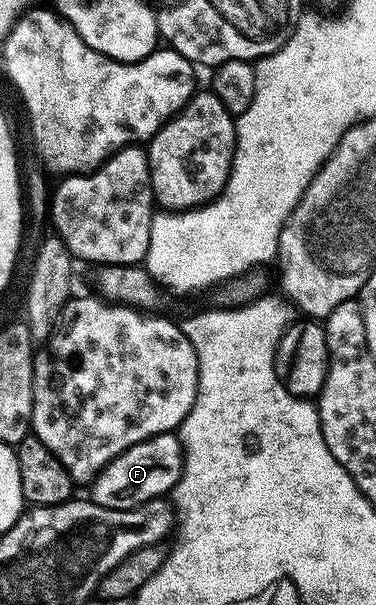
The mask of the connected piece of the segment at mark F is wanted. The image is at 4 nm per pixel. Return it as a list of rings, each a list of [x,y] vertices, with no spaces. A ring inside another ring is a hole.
[[[165,432],[128,446],[124,454],[112,458],[88,485],[89,499],[108,510],[128,510],[149,500],[173,493],[182,473],[182,441],[174,432]]]

